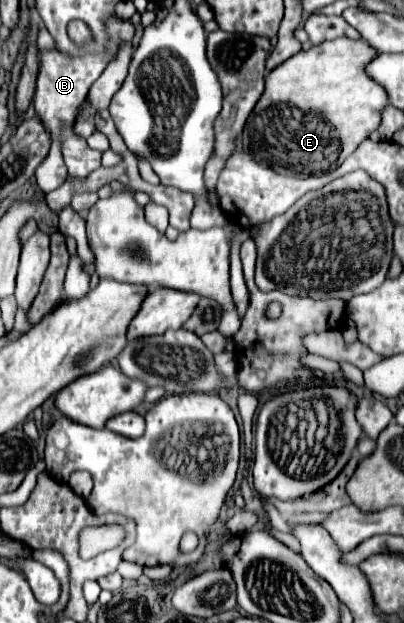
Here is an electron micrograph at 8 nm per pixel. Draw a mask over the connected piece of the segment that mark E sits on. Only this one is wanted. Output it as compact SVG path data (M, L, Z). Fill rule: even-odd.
M338 37L308 51L300 51L268 71L264 93L256 103L256 113L250 113L242 131L242 151L282 175L328 173L340 165L354 153L356 145L378 127L382 109L388 105L386 91L364 75L362 65L372 61L372 57L376 57L376 51L366 41Z

